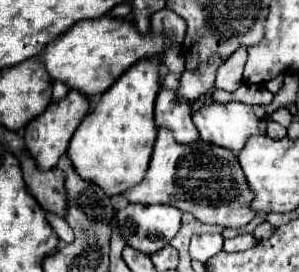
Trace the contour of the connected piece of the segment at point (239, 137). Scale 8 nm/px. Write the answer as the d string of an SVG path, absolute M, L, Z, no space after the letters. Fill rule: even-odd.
M212 96L208 98L208 102L204 102L204 106L200 110L194 112L192 118L194 118L194 124L196 124L202 140L208 140L208 142L214 142L218 146L224 146L224 148L232 150L234 154L238 154L240 148L244 148L244 144L248 142L248 136L266 134L266 124L268 124L266 110L262 106L246 106L242 102L220 104ZM226 124L232 124L232 130Z

